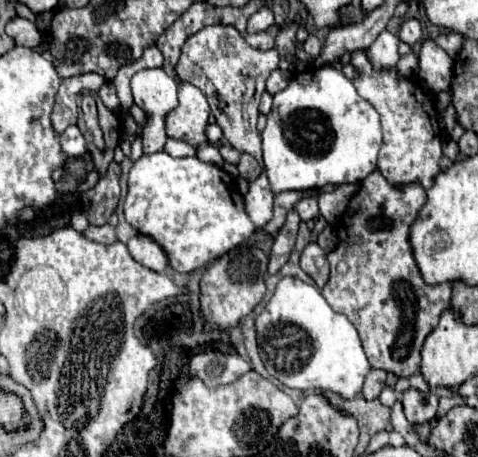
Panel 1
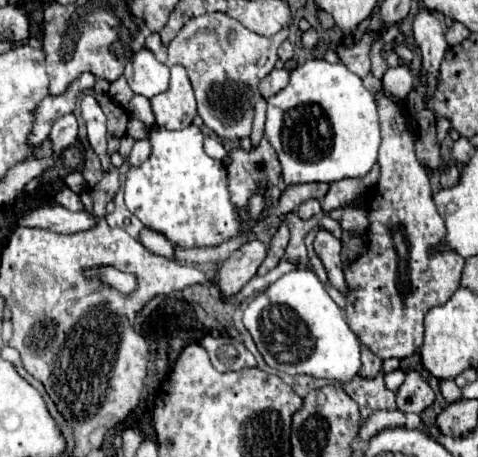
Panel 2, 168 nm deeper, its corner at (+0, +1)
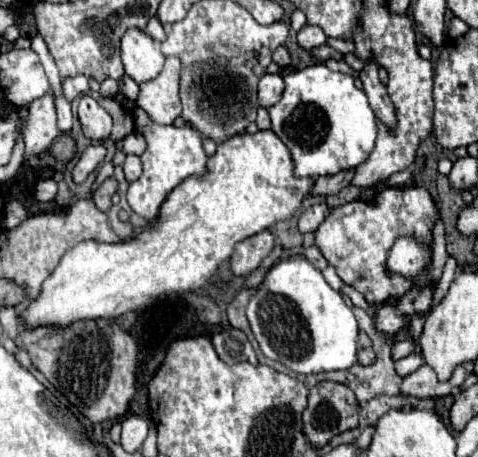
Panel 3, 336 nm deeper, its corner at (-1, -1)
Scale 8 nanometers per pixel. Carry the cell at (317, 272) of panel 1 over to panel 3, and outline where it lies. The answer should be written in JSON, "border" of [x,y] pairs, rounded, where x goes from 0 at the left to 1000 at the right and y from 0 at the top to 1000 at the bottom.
{"border":[[[805,411],[789,425],[785,451],[743,438],[738,446],[697,455],[663,499],[659,530],[680,569],[705,591],[709,608],[726,626],[751,626],[751,639],[759,639],[772,665],[797,665],[814,648],[831,652],[860,630],[860,617],[843,604],[814,604],[805,595],[805,565],[822,525],[831,516],[868,516],[872,525],[902,534],[902,503],[914,473],[918,460],[889,411]]]}

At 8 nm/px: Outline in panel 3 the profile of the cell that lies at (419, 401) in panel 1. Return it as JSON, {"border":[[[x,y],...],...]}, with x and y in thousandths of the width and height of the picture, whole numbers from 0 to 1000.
{"border":[[[885,796],[864,818],[843,827],[839,840],[839,867],[864,867],[864,871],[910,871],[914,849],[914,823],[902,801]]]}

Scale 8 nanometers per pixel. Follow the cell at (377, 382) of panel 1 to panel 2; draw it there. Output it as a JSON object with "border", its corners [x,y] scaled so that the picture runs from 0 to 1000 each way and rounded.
{"border":[[[766,757],[753,761],[753,775],[757,775],[753,823],[762,823],[762,827],[782,827],[782,823],[795,814],[795,805],[799,805],[799,788],[795,788],[782,770],[774,770]]]}

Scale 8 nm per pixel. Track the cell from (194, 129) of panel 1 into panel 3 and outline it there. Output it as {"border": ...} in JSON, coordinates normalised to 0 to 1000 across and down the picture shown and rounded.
{"border":[[[349,127],[341,158],[324,175],[291,188],[287,232],[295,232],[328,271],[362,271],[366,258],[379,254],[374,158],[379,136],[370,127]]]}

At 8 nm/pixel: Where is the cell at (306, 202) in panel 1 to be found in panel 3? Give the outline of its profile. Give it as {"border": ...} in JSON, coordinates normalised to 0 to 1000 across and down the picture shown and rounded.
{"border":[[[676,442],[642,455],[642,460],[626,473],[626,503],[630,503],[634,512],[638,512],[638,508],[659,508],[663,495],[680,481],[684,464],[688,464],[688,455],[684,455],[684,446],[676,446]]]}

